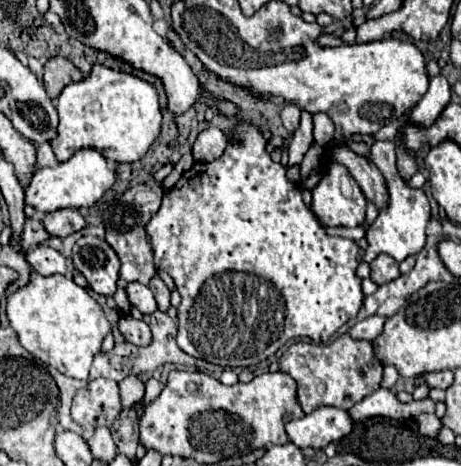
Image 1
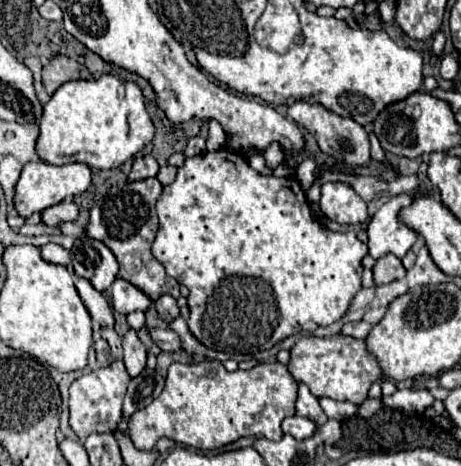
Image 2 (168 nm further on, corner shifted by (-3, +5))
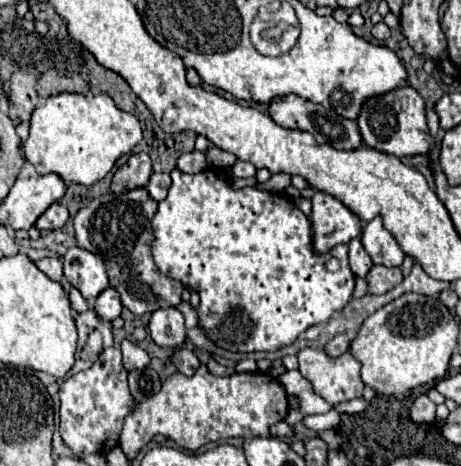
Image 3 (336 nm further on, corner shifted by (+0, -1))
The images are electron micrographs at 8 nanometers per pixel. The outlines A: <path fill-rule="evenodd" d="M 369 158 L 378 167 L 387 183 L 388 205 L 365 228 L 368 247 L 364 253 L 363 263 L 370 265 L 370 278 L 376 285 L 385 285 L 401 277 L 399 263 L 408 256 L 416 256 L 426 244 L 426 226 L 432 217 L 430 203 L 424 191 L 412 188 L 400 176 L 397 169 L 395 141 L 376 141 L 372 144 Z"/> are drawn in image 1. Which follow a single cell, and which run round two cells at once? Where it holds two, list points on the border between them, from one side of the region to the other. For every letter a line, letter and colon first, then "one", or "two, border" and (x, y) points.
A: two, border (398, 263), (388, 254), (381, 253), (369, 264)

